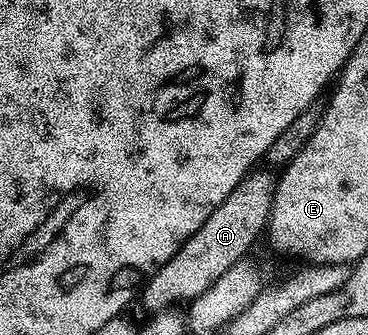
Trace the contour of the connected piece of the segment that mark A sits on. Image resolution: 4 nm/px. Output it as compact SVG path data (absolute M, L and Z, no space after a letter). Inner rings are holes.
M254 169L245 175L243 181L239 181L239 185L227 193L227 201L223 201L223 205L219 205L219 209L215 209L207 221L203 221L196 233L178 249L175 257L171 257L167 265L160 267L151 276L139 295L140 302L145 302L149 313L164 311L183 299L191 301L199 297L211 289L211 285L215 285L215 281L219 281L219 277L223 277L223 273L227 273L235 261L246 258L252 252L249 250L253 242L260 235L262 238L268 228L278 180L276 174L261 170Z

